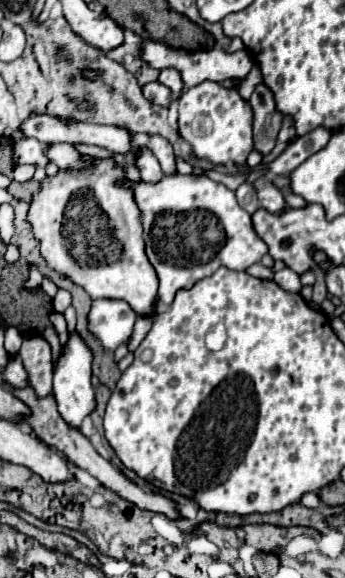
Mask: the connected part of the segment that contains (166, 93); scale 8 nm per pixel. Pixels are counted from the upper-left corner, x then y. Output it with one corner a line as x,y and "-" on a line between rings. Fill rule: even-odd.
158,81
148,83
146,87
142,87
142,91
144,91
144,97
148,101
152,101
154,105
160,105
160,107
168,109
168,105
172,103
172,91
168,87
164,87
162,83
158,83

